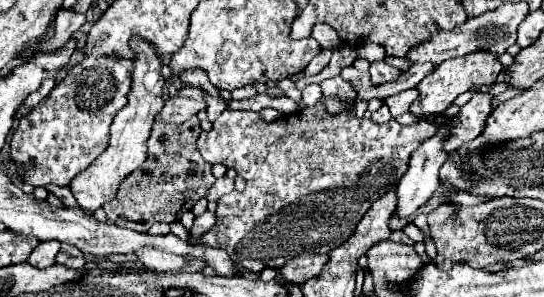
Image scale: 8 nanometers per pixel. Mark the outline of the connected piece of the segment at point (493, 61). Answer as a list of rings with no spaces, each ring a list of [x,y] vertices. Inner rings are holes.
[[[477,50],[465,56],[457,56],[451,60],[441,62],[429,76],[425,76],[417,90],[419,90],[419,100],[411,104],[409,112],[415,116],[433,116],[433,114],[441,114],[459,94],[473,90],[477,86],[483,84],[493,84],[497,74],[503,70],[503,64],[499,62],[499,54],[493,54],[489,50]]]

